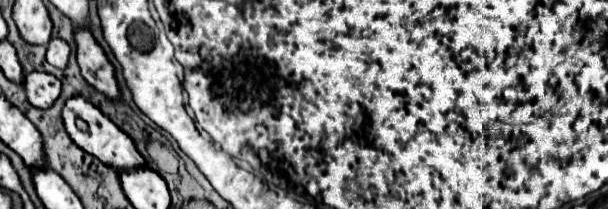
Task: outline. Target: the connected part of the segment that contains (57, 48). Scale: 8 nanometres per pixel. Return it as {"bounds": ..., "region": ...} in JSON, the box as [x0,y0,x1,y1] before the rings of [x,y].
{"bounds":[46,39,70,69],"region":[[[52,39],[48,43],[48,51],[46,51],[46,61],[58,69],[64,69],[68,63],[68,55],[70,55],[70,47],[66,41],[62,39]]]}

